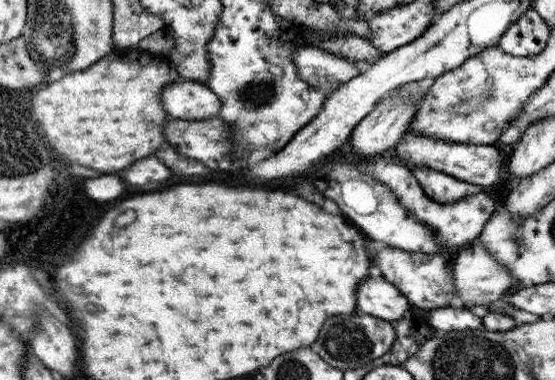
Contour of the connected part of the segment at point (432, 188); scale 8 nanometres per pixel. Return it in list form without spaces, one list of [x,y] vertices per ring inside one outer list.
[[[427,166],[413,167],[413,175],[425,194],[441,204],[455,202],[462,197],[481,191],[480,185],[465,183],[449,174],[428,168]]]

